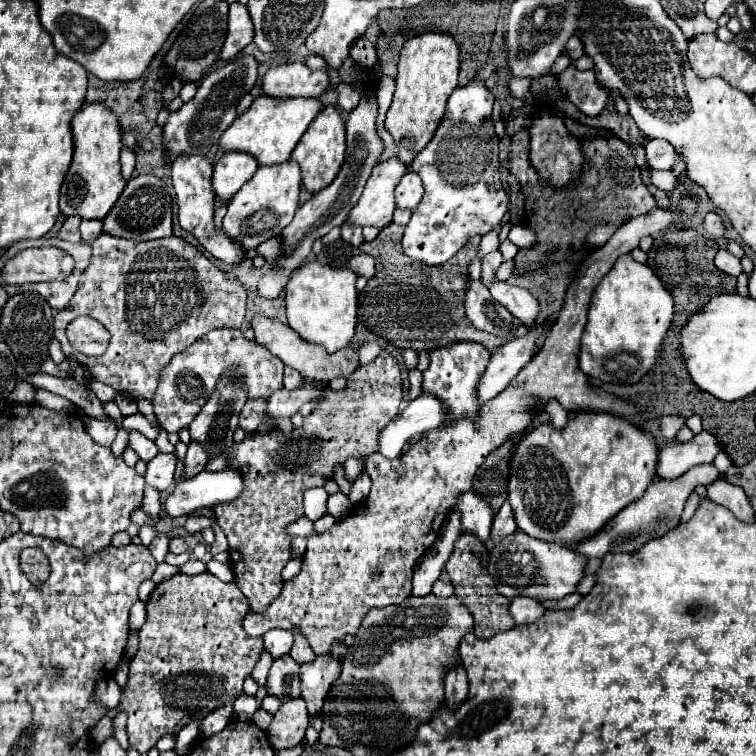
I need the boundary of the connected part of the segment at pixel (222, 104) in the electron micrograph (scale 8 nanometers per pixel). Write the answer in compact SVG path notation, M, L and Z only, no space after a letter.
M253 57L235 59L213 73L209 73L199 89L197 95L183 103L183 107L169 115L165 125L161 127L161 145L163 145L163 165L171 165L179 155L207 155L213 145L219 143L219 137L225 129L231 127L233 119L237 117L235 109L243 95L247 95L257 85L257 61Z

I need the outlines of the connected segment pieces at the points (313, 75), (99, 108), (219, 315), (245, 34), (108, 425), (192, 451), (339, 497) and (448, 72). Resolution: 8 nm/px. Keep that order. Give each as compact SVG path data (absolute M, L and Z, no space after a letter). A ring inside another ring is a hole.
M283 63L271 67L263 79L263 93L269 97L319 97L329 85L325 71L313 71L305 63Z
M85 103L81 111L73 117L73 139L75 155L73 163L61 185L61 213L65 217L79 215L81 219L105 219L119 195L123 193L127 181L121 175L119 151L121 151L121 127L113 111L103 103Z
M101 235L91 243L93 257L87 269L79 277L77 291L69 305L55 313L55 337L59 339L65 355L75 355L75 359L85 367L91 381L101 381L111 385L119 393L129 393L133 397L143 395L145 399L153 397L157 389L157 373L175 353L185 351L193 345L201 335L217 329L217 327L241 327L245 319L245 287L229 279L223 271L219 271L201 251L189 245L181 237L165 237L157 241L133 243L127 239L113 239L111 235ZM81 317L93 317L103 323L103 327L111 333L111 341L107 351L101 357L87 357L71 349L67 339L67 325Z
M239 1L229 5L229 29L227 29L227 39L221 49L219 59L221 61L231 61L237 53L241 53L251 41L253 41L253 21L245 5Z
M87 415L87 421L85 421L85 431L91 435L93 441L97 441L99 445L105 445L105 447L111 447L113 439L117 435L115 423L101 421L101 419L93 419L89 415Z
M189 443L189 451L187 451L187 457L185 457L185 479L191 479L193 475L201 473L205 469L209 461L209 451L201 445L201 443Z
M343 493L331 495L327 501L327 509L329 509L329 515L333 515L335 519L343 519L349 513L349 499Z
M431 31L423 33L421 37L411 37L403 49L399 59L399 73L397 73L397 89L393 103L387 111L385 127L393 135L399 157L411 165L413 157L425 149L431 141L433 133L437 131L443 115L445 105L453 89L457 87L459 79L459 43L447 31Z

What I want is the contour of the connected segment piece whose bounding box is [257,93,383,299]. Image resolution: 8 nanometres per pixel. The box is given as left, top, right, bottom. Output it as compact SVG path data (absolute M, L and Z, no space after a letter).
M367 93L361 97L361 103L357 105L357 109L353 109L347 115L347 157L345 157L345 163L343 163L337 179L323 191L315 193L307 203L303 203L297 209L293 221L279 233L283 251L277 257L275 267L269 269L267 273L263 273L257 283L257 291L261 297L277 299L281 295L281 291L285 289L289 275L305 259L309 259L313 243L317 239L321 239L325 233L329 233L333 227L339 227L345 221L345 217L349 215L349 211L355 207L355 203L359 201L361 191L371 175L371 169L377 165L377 161L381 157L381 149L383 149L383 141L379 139L379 135L375 131L375 119L377 119L377 99L375 99L375 93Z

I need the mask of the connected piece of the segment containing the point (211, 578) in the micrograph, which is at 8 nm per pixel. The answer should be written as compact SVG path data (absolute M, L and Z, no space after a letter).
M209 571L195 577L177 573L155 587L147 601L147 621L139 631L139 651L129 663L129 683L119 703L119 711L129 717L129 743L141 755L147 755L163 735L177 735L191 721L199 721L225 703L233 703L243 693L243 681L251 675L263 651L263 639L249 637L243 629L247 611L249 603L239 587L235 583L223 583Z

